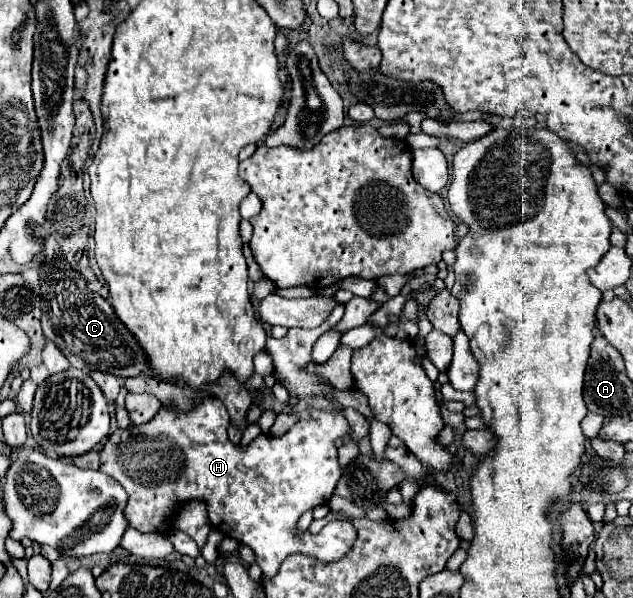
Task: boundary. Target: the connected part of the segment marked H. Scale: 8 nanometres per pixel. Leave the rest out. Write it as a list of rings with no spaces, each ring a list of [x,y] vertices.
[[[203,398],[193,410],[179,410],[177,406],[161,406],[161,410],[159,410],[159,412],[153,416],[153,420],[149,420],[147,424],[141,424],[141,426],[131,424],[129,428],[117,428],[113,434],[107,436],[103,448],[99,450],[99,452],[101,452],[101,454],[99,454],[99,460],[101,460],[99,470],[105,472],[105,474],[109,474],[109,476],[113,476],[113,478],[115,478],[115,480],[127,490],[129,500],[127,500],[127,506],[125,506],[123,514],[125,514],[127,524],[129,524],[131,528],[139,530],[139,532],[169,534],[169,532],[171,532],[171,520],[173,520],[173,514],[175,514],[175,510],[179,508],[179,504],[181,504],[181,502],[199,500],[199,502],[205,502],[205,506],[207,506],[207,514],[209,514],[209,520],[211,520],[211,524],[213,524],[215,528],[221,528],[221,532],[223,532],[225,536],[239,540],[241,544],[249,546],[249,548],[255,552],[255,556],[257,556],[257,564],[259,564],[259,568],[263,570],[263,576],[273,576],[273,574],[277,572],[277,566],[281,564],[281,560],[283,560],[285,556],[293,554],[293,552],[303,552],[303,554],[309,554],[309,556],[315,554],[317,558],[321,558],[321,560],[325,560],[325,562],[329,562],[329,560],[337,560],[337,558],[341,558],[341,556],[351,548],[351,544],[353,544],[353,540],[355,540],[355,536],[357,536],[357,532],[355,532],[355,528],[351,526],[351,522],[347,522],[347,520],[333,520],[333,522],[329,522],[319,534],[311,534],[311,532],[296,532],[298,519],[305,510],[313,510],[313,508],[317,508],[317,506],[329,502],[331,492],[333,492],[333,488],[335,488],[342,474],[337,459],[338,449],[335,448],[335,440],[341,438],[341,436],[345,436],[345,434],[349,434],[349,426],[347,426],[345,418],[343,418],[339,412],[327,414],[327,412],[311,410],[311,414],[313,414],[311,420],[299,420],[299,422],[297,422],[287,434],[283,434],[281,438],[263,438],[263,436],[259,436],[259,438],[251,440],[251,442],[243,448],[241,444],[233,444],[233,442],[227,438],[225,432],[227,432],[227,426],[229,426],[229,414],[227,414],[225,406],[223,406],[217,398]]]

